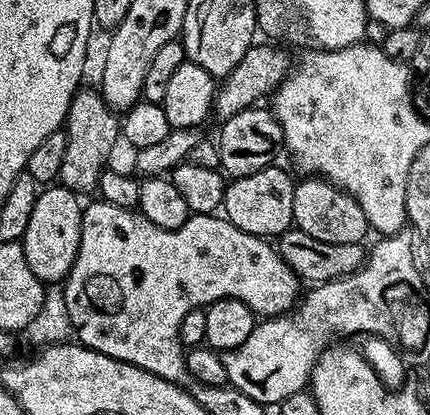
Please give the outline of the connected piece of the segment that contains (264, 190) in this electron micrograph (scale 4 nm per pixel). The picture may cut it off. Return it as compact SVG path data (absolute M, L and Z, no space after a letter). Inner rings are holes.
M272 166L257 170L257 174L245 174L234 177L228 183L223 199L222 215L237 230L245 230L245 234L278 238L296 223L293 218L293 190L296 181L280 166Z

